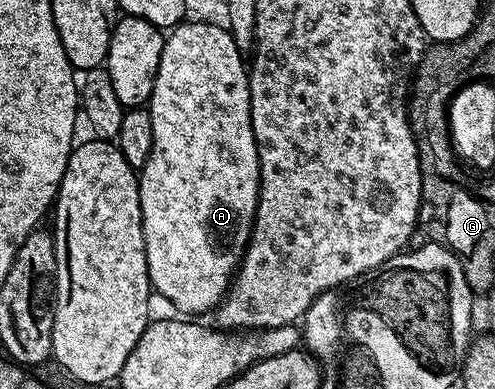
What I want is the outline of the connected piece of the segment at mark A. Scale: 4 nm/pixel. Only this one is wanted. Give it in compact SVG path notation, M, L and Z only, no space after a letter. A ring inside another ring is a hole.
M194 20L183 22L176 28L169 29L166 41L164 42L164 50L160 54L160 66L156 70L156 82L152 86L152 94L148 101L150 117L152 118L152 154L148 154L148 162L140 169L138 177L138 189L140 190L140 210L142 211L142 229L144 230L144 246L146 247L146 261L148 262L148 274L150 275L150 287L155 293L158 292L171 304L174 308L179 308L179 313L194 314L190 312L206 312L217 308L227 290L230 289L230 281L234 279L234 273L238 271L238 265L242 263L242 255L246 253L246 246L250 243L250 234L254 230L254 215L256 214L256 206L258 205L258 187L260 186L260 162L258 161L258 143L254 137L252 130L252 114L250 113L250 77L248 75L248 64L244 59L244 52L237 48L233 42L233 36L228 27L218 24L205 24L202 20Z

